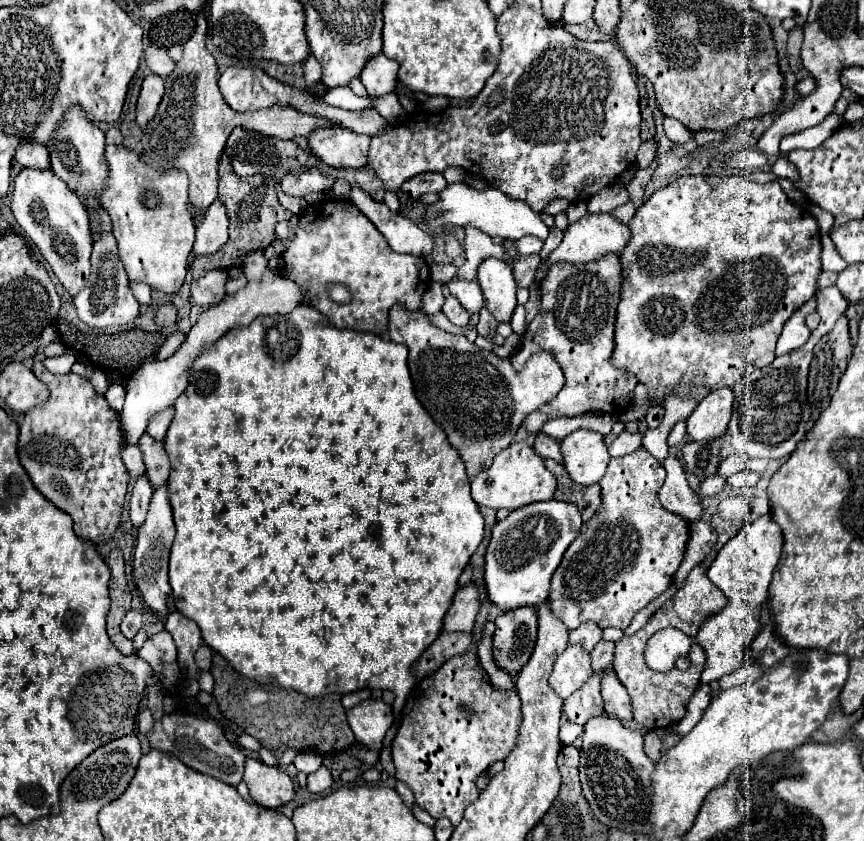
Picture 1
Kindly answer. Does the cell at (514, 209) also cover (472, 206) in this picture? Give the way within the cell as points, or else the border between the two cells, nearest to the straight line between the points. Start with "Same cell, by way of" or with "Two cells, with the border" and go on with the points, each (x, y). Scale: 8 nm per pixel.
Same cell, by way of (493, 206)

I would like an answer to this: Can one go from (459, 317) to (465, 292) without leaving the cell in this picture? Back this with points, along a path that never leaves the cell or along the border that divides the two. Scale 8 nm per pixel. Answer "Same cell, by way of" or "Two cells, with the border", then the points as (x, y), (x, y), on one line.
Two cells, with the border (451, 295), (454, 296), (454, 298), (457, 298), (460, 301), (460, 304), (469, 312), (469, 315), (472, 316)

